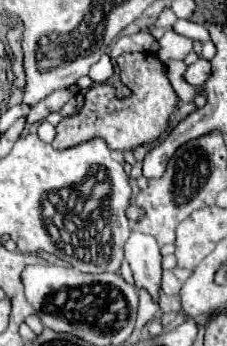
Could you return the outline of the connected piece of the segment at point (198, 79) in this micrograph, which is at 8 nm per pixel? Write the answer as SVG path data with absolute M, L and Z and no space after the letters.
M199 57L193 65L187 67L183 79L185 79L189 85L203 85L205 79L209 77L209 73L211 73L211 63L205 61L203 57Z

